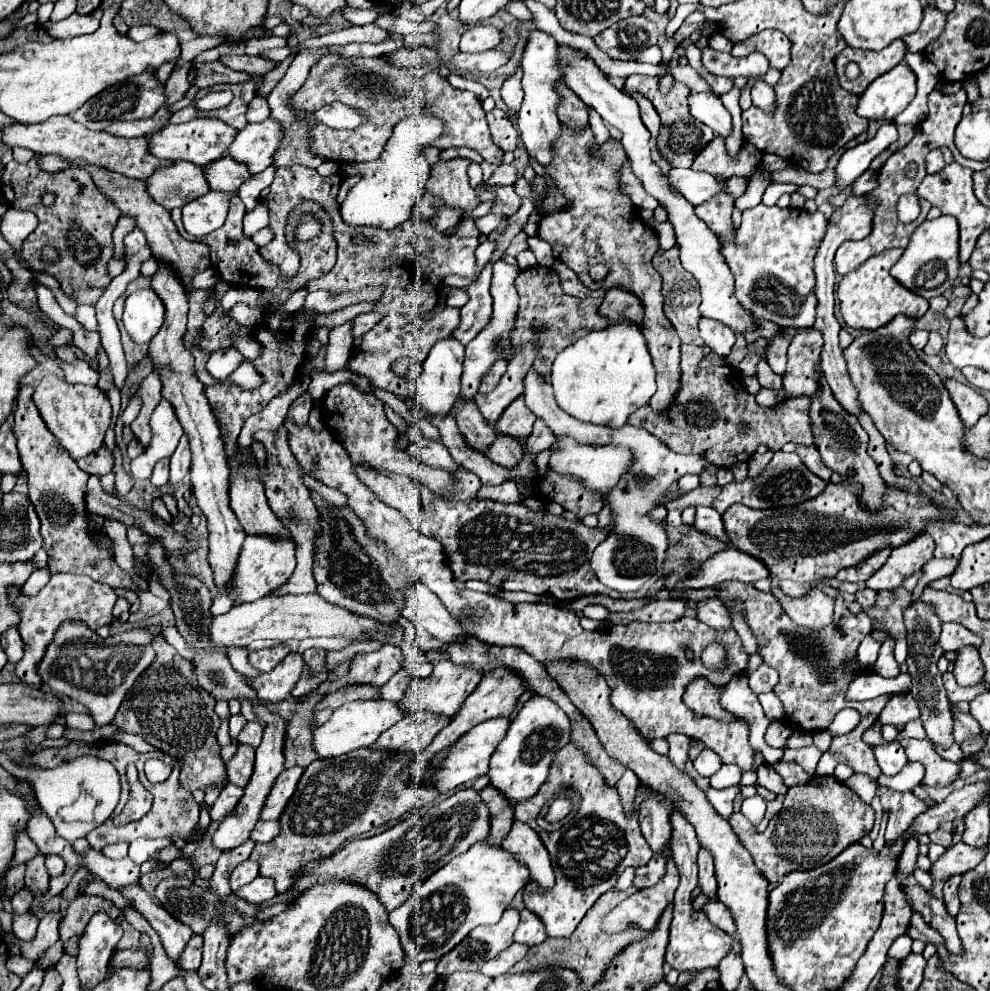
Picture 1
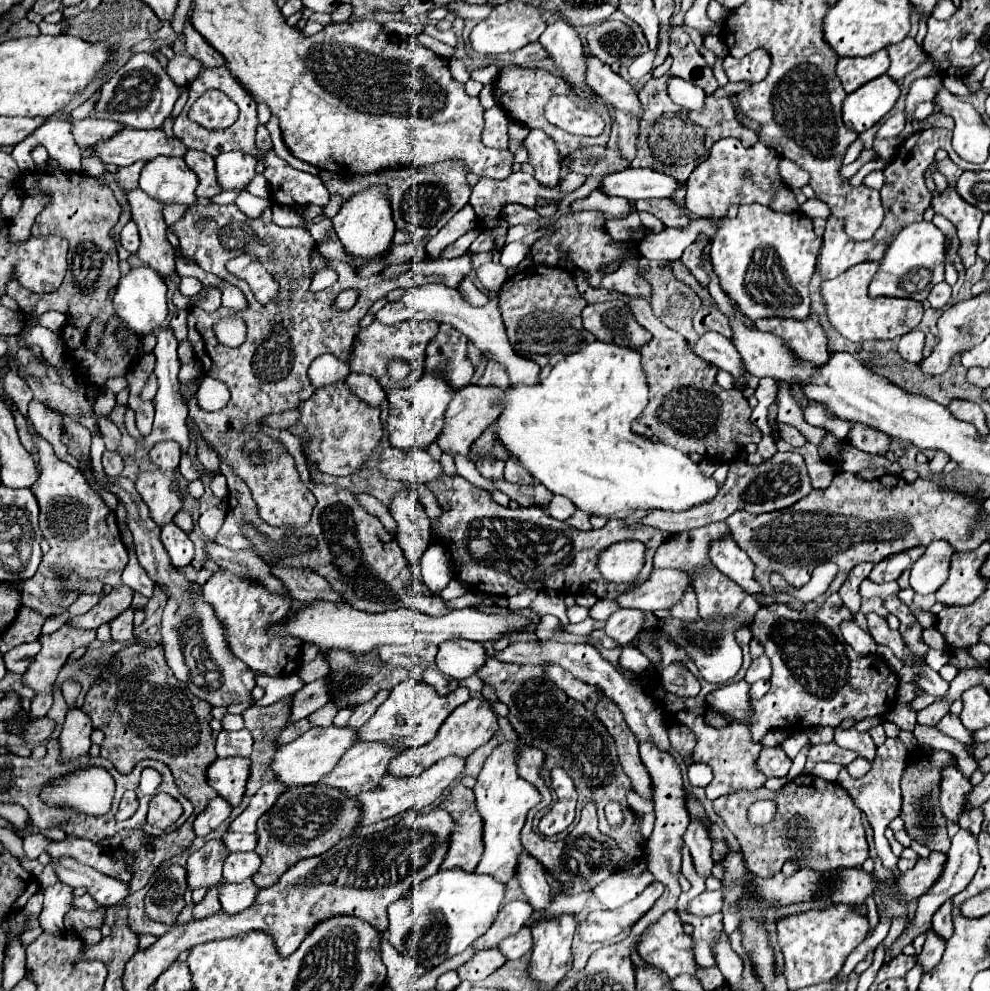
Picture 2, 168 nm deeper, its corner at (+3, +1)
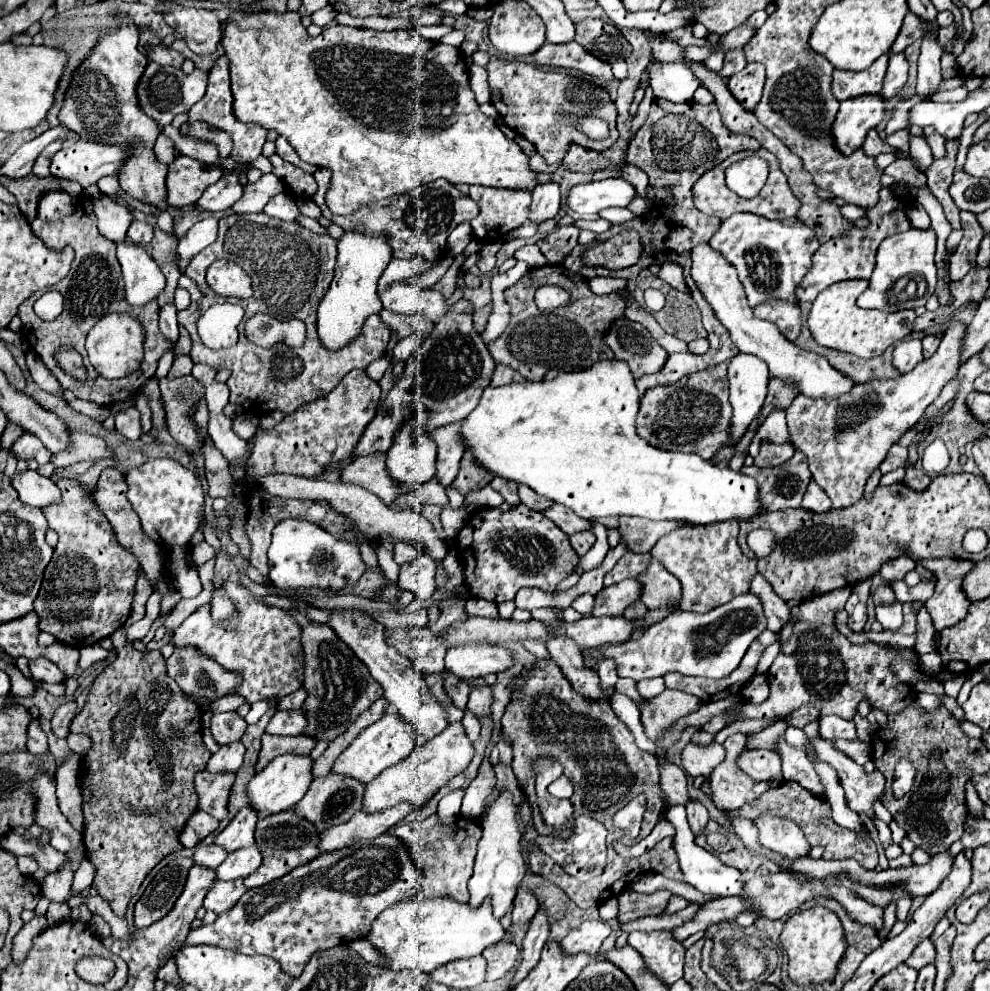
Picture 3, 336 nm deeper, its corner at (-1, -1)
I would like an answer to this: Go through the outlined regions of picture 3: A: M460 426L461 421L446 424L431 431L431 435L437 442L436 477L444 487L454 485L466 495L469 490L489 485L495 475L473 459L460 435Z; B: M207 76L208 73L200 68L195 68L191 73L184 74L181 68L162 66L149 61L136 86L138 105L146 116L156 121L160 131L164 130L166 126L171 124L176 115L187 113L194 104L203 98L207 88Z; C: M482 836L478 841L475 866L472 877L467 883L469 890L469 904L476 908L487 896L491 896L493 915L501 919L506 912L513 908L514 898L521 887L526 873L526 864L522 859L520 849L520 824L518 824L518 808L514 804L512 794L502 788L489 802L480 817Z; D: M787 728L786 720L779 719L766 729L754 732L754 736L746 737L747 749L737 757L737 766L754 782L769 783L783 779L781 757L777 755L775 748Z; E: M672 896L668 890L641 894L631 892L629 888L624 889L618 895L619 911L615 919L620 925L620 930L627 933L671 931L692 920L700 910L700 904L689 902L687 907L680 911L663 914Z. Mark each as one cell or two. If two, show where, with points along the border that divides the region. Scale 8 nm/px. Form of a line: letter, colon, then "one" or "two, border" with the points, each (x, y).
A: two, border (467, 449), (460, 460), (459, 469), (456, 472), (453, 484)
B: one
C: one
D: two, border (747, 749), (759, 747), (774, 750)
E: two, border (663, 914), (637, 917), (620, 925)

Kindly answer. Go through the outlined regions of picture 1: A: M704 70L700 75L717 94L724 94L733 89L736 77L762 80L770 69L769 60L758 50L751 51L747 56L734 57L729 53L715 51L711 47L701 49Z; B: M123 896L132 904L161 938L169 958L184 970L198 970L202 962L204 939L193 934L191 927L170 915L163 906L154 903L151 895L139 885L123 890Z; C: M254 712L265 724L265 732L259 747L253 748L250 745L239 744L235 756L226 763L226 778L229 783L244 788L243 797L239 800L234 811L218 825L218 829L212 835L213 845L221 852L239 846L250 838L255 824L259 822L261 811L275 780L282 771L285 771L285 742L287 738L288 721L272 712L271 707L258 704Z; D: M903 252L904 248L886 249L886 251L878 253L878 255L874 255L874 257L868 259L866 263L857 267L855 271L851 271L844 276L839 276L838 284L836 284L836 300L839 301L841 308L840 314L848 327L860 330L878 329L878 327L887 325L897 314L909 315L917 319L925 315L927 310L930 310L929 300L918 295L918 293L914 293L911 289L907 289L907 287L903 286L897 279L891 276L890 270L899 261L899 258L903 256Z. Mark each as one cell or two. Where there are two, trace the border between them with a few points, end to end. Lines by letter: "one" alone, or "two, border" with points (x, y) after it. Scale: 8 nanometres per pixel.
A: two, border (704, 70), (712, 74), (729, 77), (732, 80)
B: two, border (194, 934), (186, 943), (182, 953), (175, 960)
C: two, border (256, 748), (252, 772), (244, 788)
D: one

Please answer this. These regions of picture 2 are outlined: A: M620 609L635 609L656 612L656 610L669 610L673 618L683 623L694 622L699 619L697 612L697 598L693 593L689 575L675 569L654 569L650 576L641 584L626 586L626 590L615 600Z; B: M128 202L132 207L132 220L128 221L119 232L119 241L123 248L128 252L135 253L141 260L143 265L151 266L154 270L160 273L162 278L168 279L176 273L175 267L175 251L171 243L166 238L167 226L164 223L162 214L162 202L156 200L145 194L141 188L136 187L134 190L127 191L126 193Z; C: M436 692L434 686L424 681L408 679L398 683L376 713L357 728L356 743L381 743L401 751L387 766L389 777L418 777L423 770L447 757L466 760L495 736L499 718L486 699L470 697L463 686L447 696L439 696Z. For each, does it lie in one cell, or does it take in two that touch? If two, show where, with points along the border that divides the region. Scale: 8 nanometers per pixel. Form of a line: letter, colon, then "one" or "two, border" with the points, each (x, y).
A: two, border (690, 587), (687, 586), (682, 591), (680, 597), (669, 609)
B: two, border (131, 220), (138, 230), (140, 240), (140, 245), (135, 253)
C: two, border (471, 697), (442, 723), (432, 739), (424, 745), (405, 749), (401, 752)

